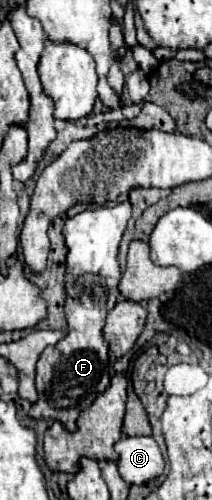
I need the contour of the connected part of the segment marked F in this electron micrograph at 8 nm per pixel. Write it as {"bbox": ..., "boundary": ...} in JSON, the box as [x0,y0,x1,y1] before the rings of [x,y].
{"bbox":[31,204,131,432],"boundary":[[[131,204],[87,208],[65,222],[67,244],[67,274],[65,274],[65,312],[69,334],[43,350],[37,362],[37,392],[39,400],[31,406],[31,418],[59,420],[69,432],[77,430],[79,414],[109,386],[109,342],[103,336],[107,314],[119,300],[121,268],[117,262],[119,242],[131,218]]]}

